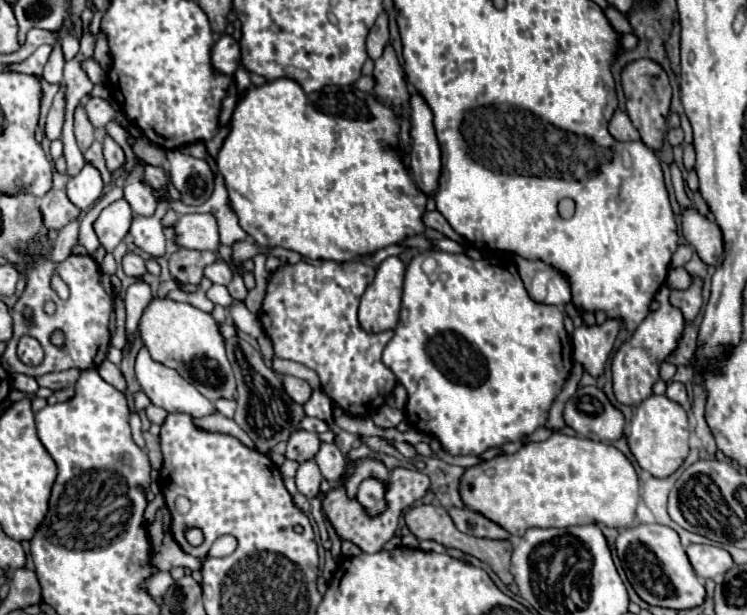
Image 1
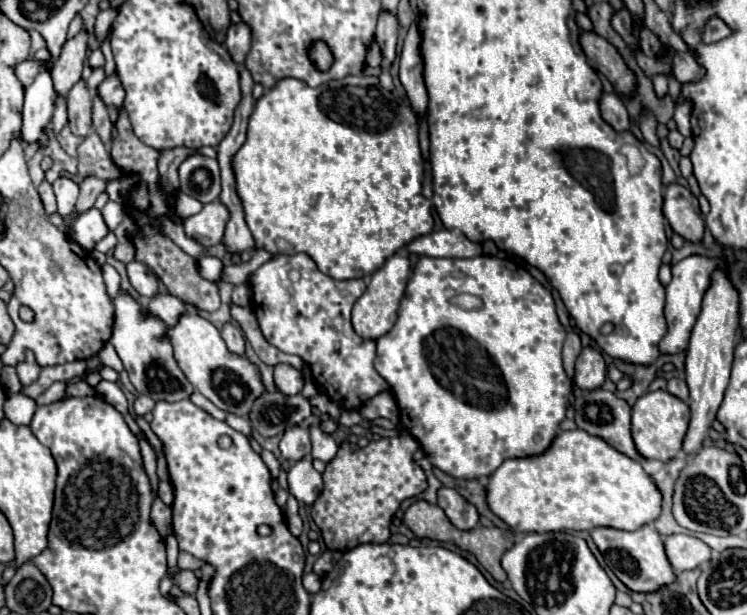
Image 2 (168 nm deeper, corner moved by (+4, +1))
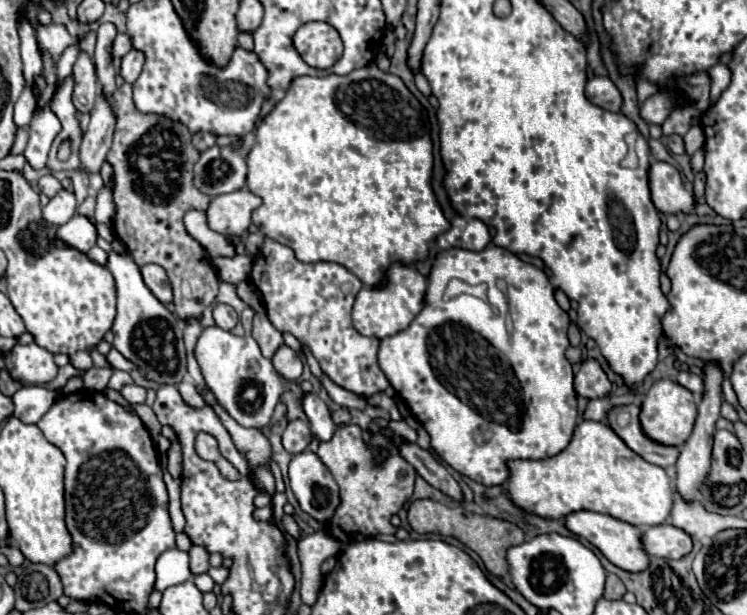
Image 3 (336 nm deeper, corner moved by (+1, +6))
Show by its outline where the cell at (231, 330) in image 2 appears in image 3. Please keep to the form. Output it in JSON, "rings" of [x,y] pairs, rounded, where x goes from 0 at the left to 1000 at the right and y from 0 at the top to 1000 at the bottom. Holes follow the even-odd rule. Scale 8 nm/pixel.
{"rings":[[[289,496],[286,522],[289,522],[292,532],[297,532],[303,538],[311,538],[316,532],[316,525],[319,525],[319,512],[308,496]]]}

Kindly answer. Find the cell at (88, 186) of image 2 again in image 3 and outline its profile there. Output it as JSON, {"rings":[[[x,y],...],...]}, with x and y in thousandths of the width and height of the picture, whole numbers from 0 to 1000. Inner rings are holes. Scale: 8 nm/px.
{"rings":[[[134,154],[126,180],[120,184],[120,203],[107,236],[107,262],[118,281],[134,281],[134,272],[142,262],[142,252],[150,236],[150,216],[153,187],[147,177],[147,164]]]}

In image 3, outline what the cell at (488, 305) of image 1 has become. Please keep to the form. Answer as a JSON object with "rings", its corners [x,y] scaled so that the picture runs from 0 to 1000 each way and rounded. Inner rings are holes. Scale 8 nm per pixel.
{"rings":[[[656,398],[651,402],[645,411],[640,408],[627,408],[627,405],[597,405],[597,408],[589,408],[578,428],[578,437],[576,437],[576,447],[573,447],[573,467],[570,467],[570,480],[568,480],[568,499],[565,506],[552,519],[549,532],[544,532],[541,538],[525,545],[525,548],[517,548],[509,554],[509,571],[506,571],[506,593],[509,600],[514,603],[517,616],[522,620],[522,626],[527,629],[527,636],[544,652],[549,672],[565,688],[565,694],[573,701],[576,714],[578,714],[578,733],[592,746],[597,750],[605,763],[610,763],[613,769],[629,776],[632,782],[640,782],[645,789],[672,789],[677,779],[680,779],[680,759],[677,759],[677,750],[680,746],[731,746],[731,743],[742,743],[747,740],[760,720],[763,720],[763,711],[766,711],[766,701],[771,694],[771,678],[774,678],[774,668],[771,668],[771,636],[768,636],[768,626],[766,626],[766,590],[758,584],[758,567],[760,567],[760,548],[758,548],[758,538],[760,538],[760,528],[763,528],[763,519],[760,512],[747,499],[744,486],[742,486],[742,467],[736,463],[736,457],[731,454],[731,444],[726,437],[718,437],[715,431],[710,428],[701,428],[699,421],[693,421],[688,411],[672,405],[672,402],[664,402],[664,398]],[[602,454],[616,454],[627,463],[643,463],[643,460],[651,460],[653,463],[653,489],[656,496],[661,496],[667,502],[664,509],[664,525],[661,528],[627,528],[627,515],[602,515],[600,506],[594,502],[594,489],[592,489],[592,480],[594,480],[594,470],[600,463]]]}

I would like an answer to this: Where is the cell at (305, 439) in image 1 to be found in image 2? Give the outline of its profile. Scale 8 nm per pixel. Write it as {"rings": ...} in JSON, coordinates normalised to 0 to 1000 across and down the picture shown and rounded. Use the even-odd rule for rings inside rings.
{"rings":[[[392,693],[384,699],[373,719],[373,732],[382,748],[398,751],[408,741],[416,738],[416,719],[414,719],[414,702],[403,693]]]}

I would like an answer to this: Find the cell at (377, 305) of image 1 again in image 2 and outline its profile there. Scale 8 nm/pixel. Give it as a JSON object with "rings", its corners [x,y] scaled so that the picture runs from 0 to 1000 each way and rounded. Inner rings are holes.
{"rings":[[[526,413],[515,429],[513,436],[507,436],[499,449],[497,449],[497,459],[489,472],[489,478],[473,494],[473,537],[489,550],[489,553],[505,553],[510,550],[513,543],[518,543],[526,527],[531,524],[531,504],[534,504],[534,491],[539,485],[539,475],[542,475],[542,465],[548,459],[548,449],[550,449],[550,429],[542,416],[534,416],[534,413]]]}

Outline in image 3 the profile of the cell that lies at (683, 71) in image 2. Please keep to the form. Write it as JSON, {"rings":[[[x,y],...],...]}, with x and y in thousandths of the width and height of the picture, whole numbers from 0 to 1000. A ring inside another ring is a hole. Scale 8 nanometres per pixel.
{"rings":[[[959,102],[945,115],[945,122],[950,125],[950,167],[956,167],[964,158],[964,151],[975,141],[977,115],[969,102]]]}

